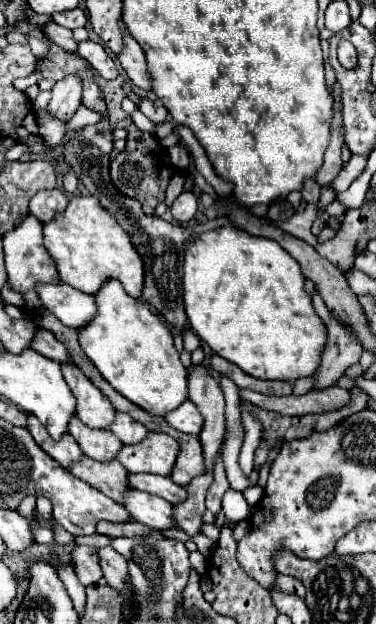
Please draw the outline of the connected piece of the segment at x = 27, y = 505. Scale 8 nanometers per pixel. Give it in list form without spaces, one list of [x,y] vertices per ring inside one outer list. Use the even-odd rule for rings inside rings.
[[[33,495],[26,496],[19,506],[17,507],[18,512],[31,520],[31,522],[37,522],[34,516],[34,510],[36,505],[36,497]]]

